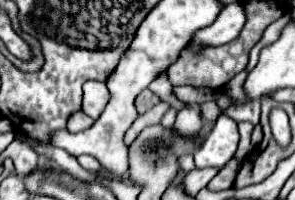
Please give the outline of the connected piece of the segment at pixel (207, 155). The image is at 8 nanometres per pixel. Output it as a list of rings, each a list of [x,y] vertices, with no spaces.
[[[220,115],[216,125],[208,133],[204,145],[194,153],[194,163],[198,169],[202,167],[224,167],[236,153],[238,147],[238,123],[228,117]]]

